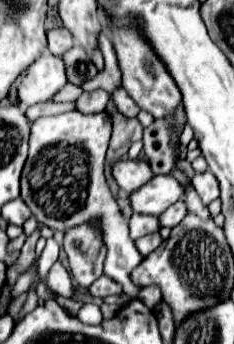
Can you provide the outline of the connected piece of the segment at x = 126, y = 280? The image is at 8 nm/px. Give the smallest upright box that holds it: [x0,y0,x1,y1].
[21,110,143,298]

